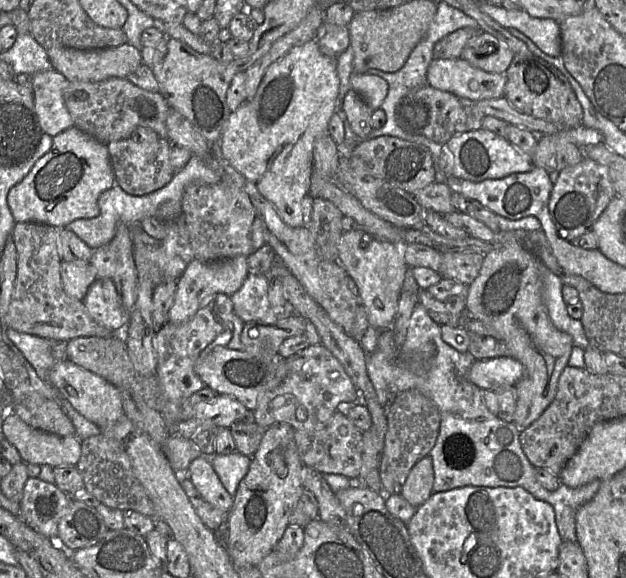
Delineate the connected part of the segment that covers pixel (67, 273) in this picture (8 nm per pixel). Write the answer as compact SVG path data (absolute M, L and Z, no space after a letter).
M85 261L61 263L61 281L65 293L83 300L91 284L98 278L96 268Z

